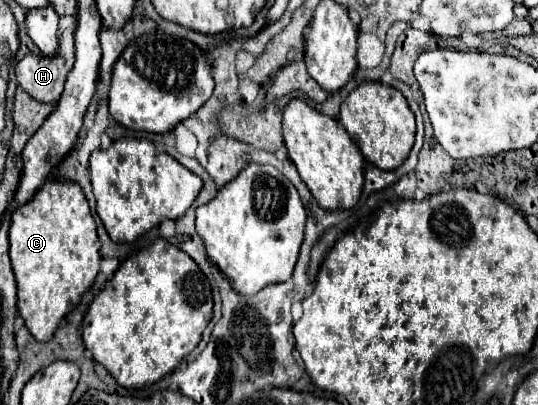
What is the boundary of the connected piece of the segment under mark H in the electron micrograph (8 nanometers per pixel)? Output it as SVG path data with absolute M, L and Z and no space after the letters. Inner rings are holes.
M26 56L16 66L18 84L38 102L56 104L60 100L66 74L66 60L58 56Z

